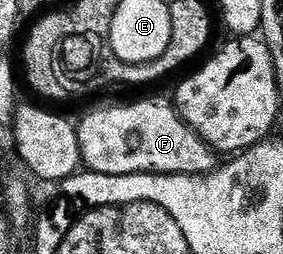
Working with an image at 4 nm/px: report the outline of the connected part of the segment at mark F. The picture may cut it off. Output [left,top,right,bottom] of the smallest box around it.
[75,100,217,176]

